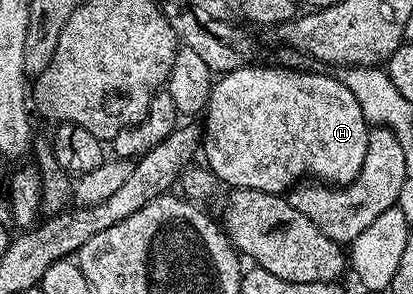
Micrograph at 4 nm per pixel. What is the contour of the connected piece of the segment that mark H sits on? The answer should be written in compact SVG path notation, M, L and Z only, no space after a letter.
M248 65L241 69L224 71L211 84L211 96L207 102L205 118L201 123L201 155L205 160L208 171L214 173L220 184L231 189L253 189L261 193L273 193L283 195L290 192L291 188L300 181L310 177L315 181L322 181L328 185L342 185L352 183L361 173L361 165L365 165L365 149L367 148L367 132L369 125L361 113L361 105L357 105L357 97L349 93L349 89L343 83L342 78L331 75L318 75L315 71L290 71L287 67L259 67L260 65Z

